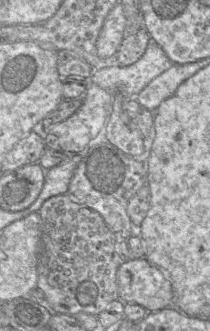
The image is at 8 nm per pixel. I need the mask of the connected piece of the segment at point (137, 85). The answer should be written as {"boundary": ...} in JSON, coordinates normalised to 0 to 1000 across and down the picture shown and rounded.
{"boundary":[[[714,118],[681,169],[643,190],[610,199],[529,199],[448,208],[433,248],[505,269],[543,287],[576,287],[590,302],[643,296],[733,236],[819,202],[829,190],[805,178],[781,151],[724,118]]]}

